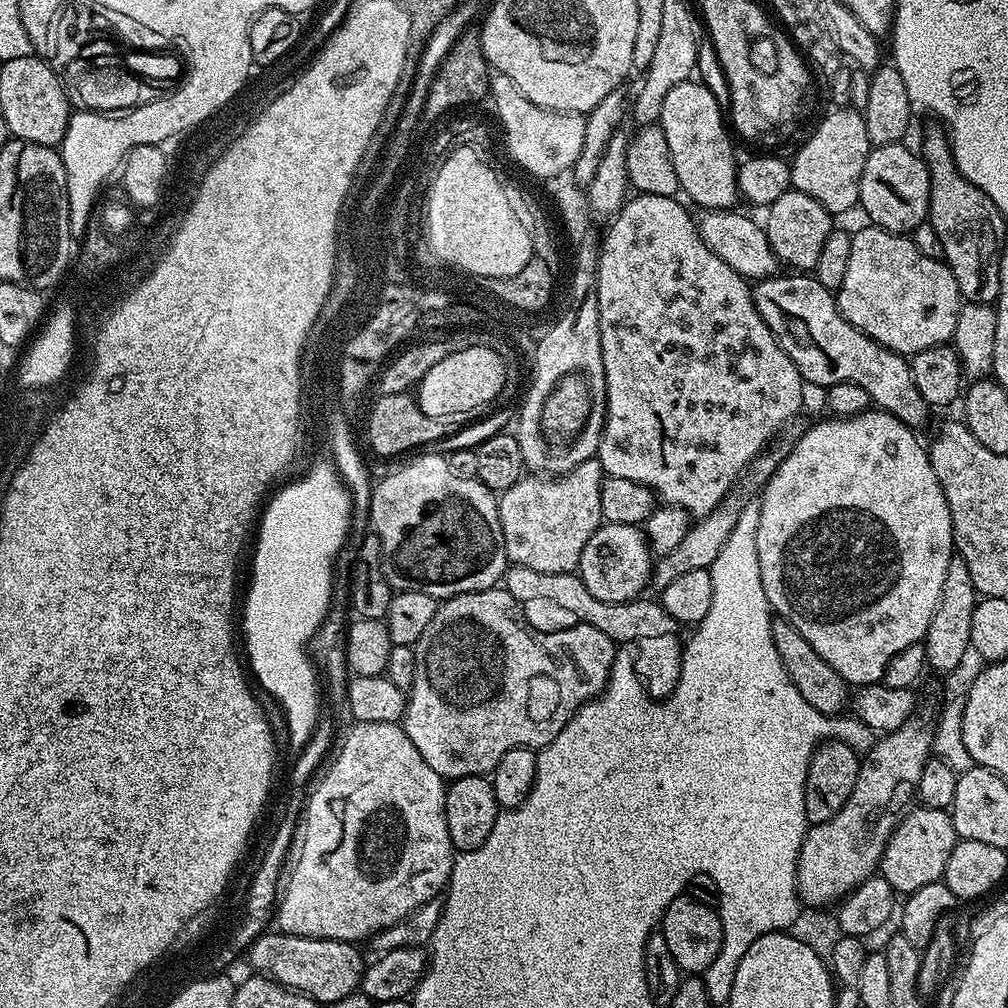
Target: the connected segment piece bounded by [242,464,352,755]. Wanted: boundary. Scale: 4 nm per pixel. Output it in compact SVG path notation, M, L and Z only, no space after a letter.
M320 464L304 483L272 496L267 504L259 521L260 541L256 544L248 601L244 604L242 632L248 635L248 644L252 644L252 664L256 664L260 680L264 680L264 684L284 700L284 708L288 708L284 741L289 755L306 742L308 729L317 724L316 707L321 697L307 647L328 612L326 594L332 591L333 564L349 537L352 510L329 464Z

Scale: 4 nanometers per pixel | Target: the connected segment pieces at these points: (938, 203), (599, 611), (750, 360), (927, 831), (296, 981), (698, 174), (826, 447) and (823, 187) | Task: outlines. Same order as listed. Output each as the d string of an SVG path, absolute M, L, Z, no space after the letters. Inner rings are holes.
M935 126L924 136L924 165L930 174L930 202L928 203L928 220L932 229L938 234L938 242L942 242L944 251L943 261L954 274L958 282L961 297L970 304L995 305L998 298L998 262L1000 261L1000 247L1006 243L1004 224L1006 218L990 202L990 198L974 182L970 182L958 170L952 157L952 148L948 145L948 134L943 127Z
M519 566L509 567L503 581L503 587L516 599L516 603L524 606L534 600L546 600L556 608L569 612L573 621L594 626L594 630L602 630L606 638L610 638L617 645L632 646L642 638L661 637L662 635L677 635L678 625L670 614L655 599L644 600L637 598L626 602L602 602L596 600L590 590L580 581L576 572L562 574L546 574L535 572L529 568Z
M641 192L625 200L615 216L611 217L604 245L598 248L596 261L596 293L598 294L598 326L602 342L602 366L606 378L606 410L604 433L600 436L598 459L605 473L614 478L630 478L630 482L643 484L665 505L679 506L693 517L710 514L733 491L736 479L745 475L746 469L759 452L764 451L781 435L780 427L796 416L804 400L806 381L794 366L794 362L782 350L774 338L770 326L758 314L752 297L753 285L739 276L722 258L710 250L700 237L697 221L679 204L676 196L659 196Z
M916 806L909 811L894 830L894 834L888 839L886 850L880 859L879 875L890 884L896 894L907 894L918 890L922 886L930 886L937 883L943 877L946 870L946 862L950 862L950 854L954 850L958 837L954 830L954 822L951 815L942 808L925 808Z
M268 930L257 937L247 949L253 973L276 980L283 988L292 988L315 1000L317 1005L330 1006L338 998L357 991L364 977L366 960L360 957L355 943L347 940L323 940L295 936L279 930Z
M696 83L679 84L666 94L658 123L670 145L670 158L674 158L680 192L688 195L700 210L732 210L737 207L740 187L736 181L738 159L732 153L726 116L720 113L715 94L706 85Z
M879 410L827 419L801 434L800 441L797 439L793 443L792 453L781 462L776 473L762 489L762 495L759 497L758 566L769 609L779 619L794 626L794 630L798 630L798 634L802 634L802 638L806 638L806 642L810 642L810 646L818 650L818 655L830 662L834 670L838 670L838 674L848 685L879 684L884 679L884 671L890 658L898 654L898 650L906 650L906 646L921 643L928 632L930 618L942 594L942 582L946 582L946 566L950 566L954 555L950 506L946 502L946 494L942 494L938 474L934 474L927 447L923 443L920 445L917 433L907 424ZM883 420L888 427L884 440L880 437L880 431L884 428Z
M840 106L832 112L812 133L808 141L796 152L796 157L791 157L790 167L792 169L792 188L802 194L810 194L827 212L839 214L854 209L860 202L860 183L862 182L862 170L866 166L866 158L870 151L868 135L866 134L866 122L863 111L852 106Z

